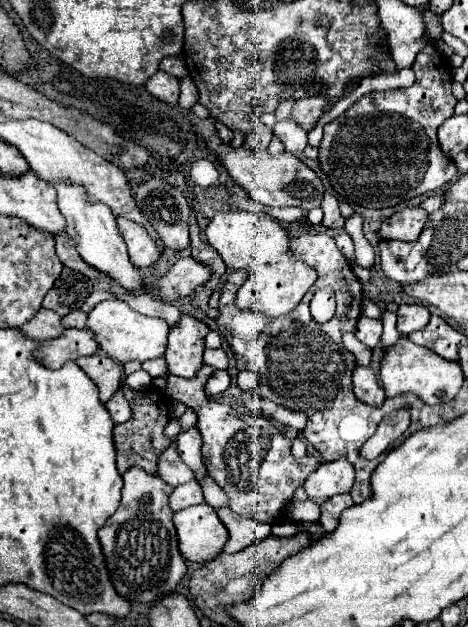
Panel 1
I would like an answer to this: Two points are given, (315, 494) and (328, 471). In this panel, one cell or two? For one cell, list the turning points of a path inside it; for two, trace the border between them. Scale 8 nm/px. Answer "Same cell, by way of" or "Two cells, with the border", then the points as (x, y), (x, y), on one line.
Same cell, by way of (325, 485)

